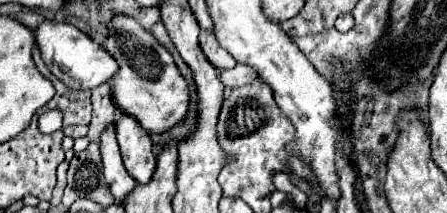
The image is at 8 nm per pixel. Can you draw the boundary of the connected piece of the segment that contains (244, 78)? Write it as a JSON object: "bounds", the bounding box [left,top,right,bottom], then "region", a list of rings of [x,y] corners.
{"bounds":[220,63,258,87],"region":[[[238,63],[234,69],[228,69],[228,71],[220,73],[222,83],[228,85],[228,87],[242,87],[246,83],[256,81],[256,77],[258,77],[258,73],[254,71],[254,67],[246,65],[246,63]]]}

